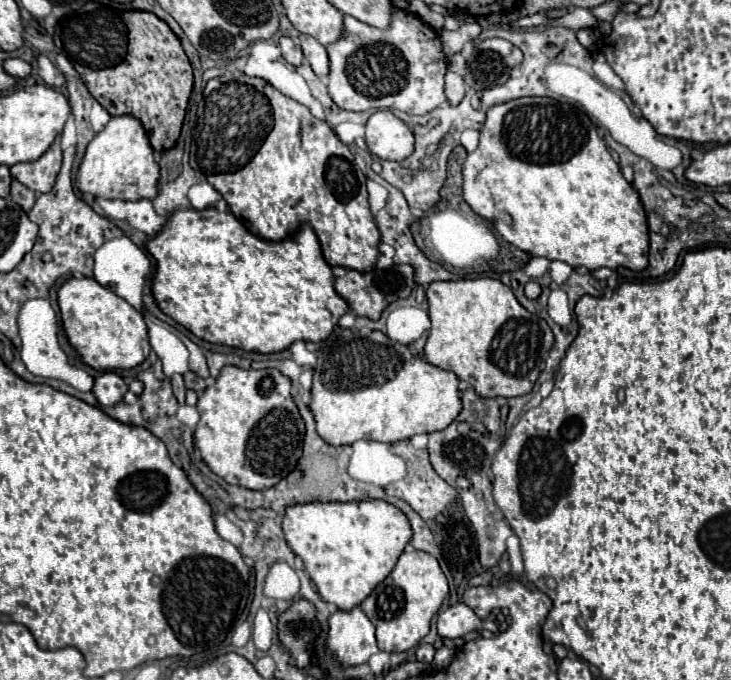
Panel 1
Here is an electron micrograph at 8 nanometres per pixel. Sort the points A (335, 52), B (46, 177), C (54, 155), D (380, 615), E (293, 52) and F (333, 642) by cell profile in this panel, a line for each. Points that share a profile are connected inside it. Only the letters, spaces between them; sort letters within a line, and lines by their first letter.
A
B C
D
E
F

